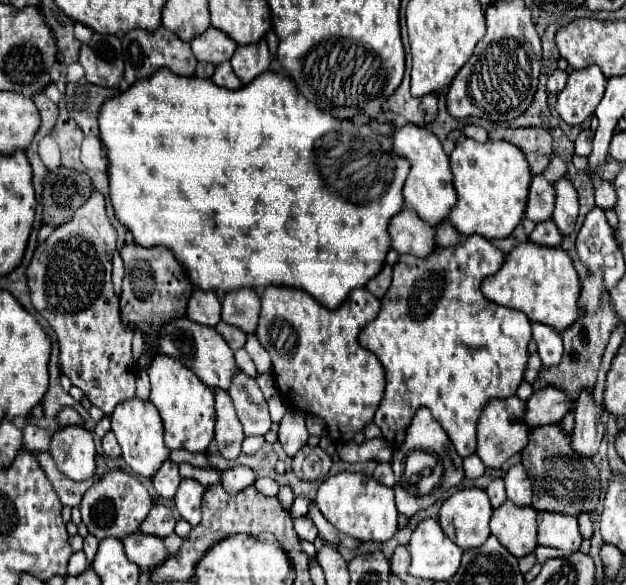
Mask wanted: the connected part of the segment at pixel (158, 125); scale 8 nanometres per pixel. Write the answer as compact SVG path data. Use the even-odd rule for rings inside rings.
M162 68L160 72L156 72L156 76L148 78L148 80L140 80L140 84L134 84L130 86L126 92L110 98L104 102L102 110L100 110L100 138L106 146L106 152L108 152L108 158L110 158L110 166L108 166L108 176L110 176L110 196L112 196L112 204L114 204L114 210L116 210L116 218L134 234L134 242L140 244L140 246L154 246L154 244L160 244L160 246L166 246L166 248L172 248L172 252L176 252L176 258L184 264L190 280L202 288L202 290L224 290L224 292L230 292L230 290L236 290L236 288L266 288L266 286L288 286L288 288L302 288L304 292L308 292L314 300L318 300L324 308L328 310L334 310L338 308L348 292L356 290L356 288L362 288L366 286L368 280L372 280L380 270L382 270L382 264L386 260L386 254L390 250L390 236L388 236L388 224L390 220L402 212L404 208L404 198L402 198L402 188L404 188L404 182L406 182L406 176L410 172L410 162L402 156L398 156L394 152L394 146L392 146L392 138L386 136L386 134L378 134L376 130L372 130L368 124L364 126L354 126L350 120L336 120L332 114L328 112L322 112L318 106L314 106L312 102L308 102L300 92L298 88L294 86L294 82L290 82L288 76L284 74L276 74L276 72L264 72L260 76L256 76L248 86L242 86L238 88L236 92L232 90L226 90L226 88L220 88L216 84L212 84L212 80L200 80L200 78L188 78L184 80L182 76L172 76L170 70Z

